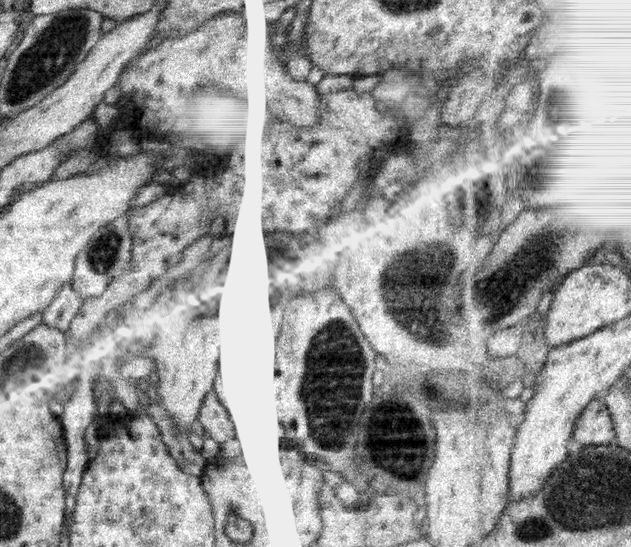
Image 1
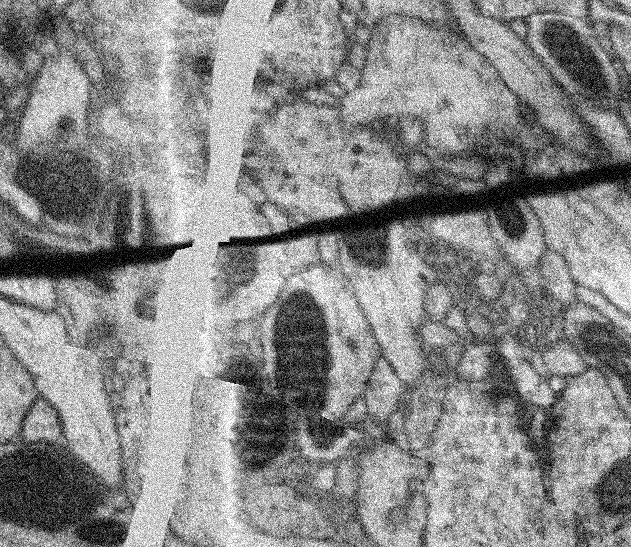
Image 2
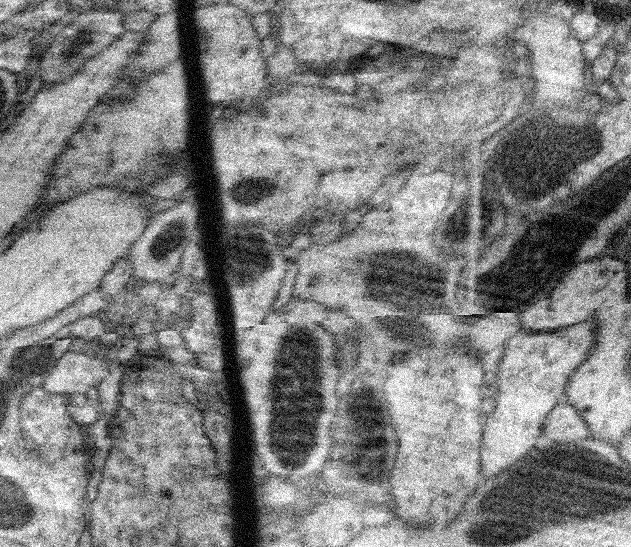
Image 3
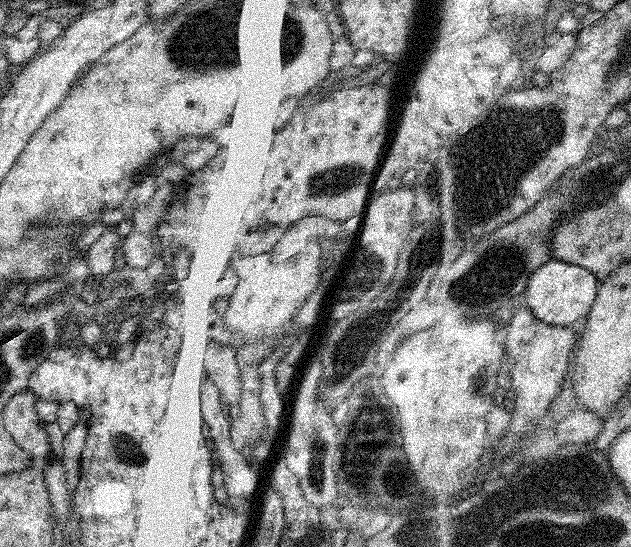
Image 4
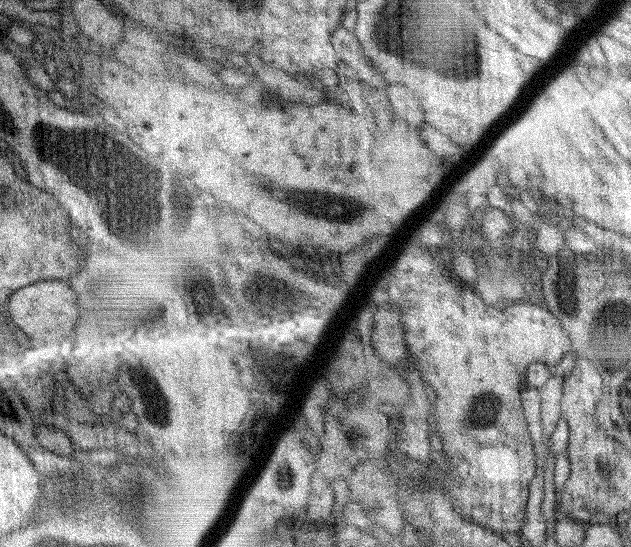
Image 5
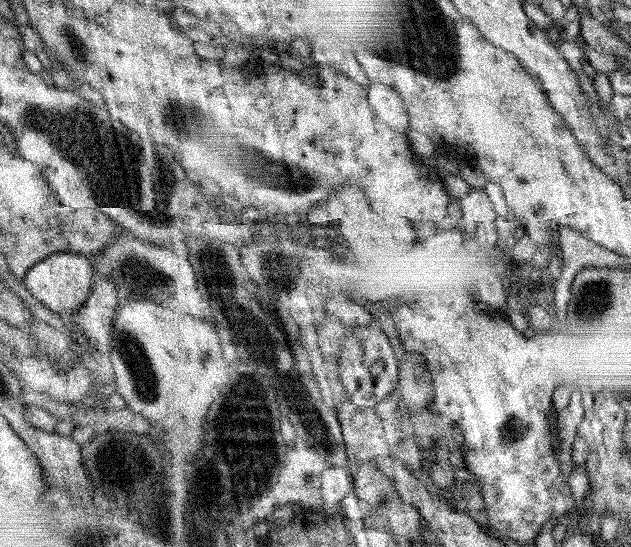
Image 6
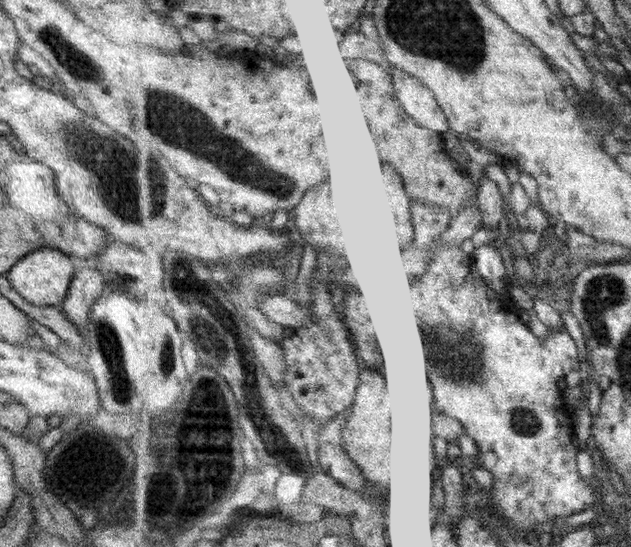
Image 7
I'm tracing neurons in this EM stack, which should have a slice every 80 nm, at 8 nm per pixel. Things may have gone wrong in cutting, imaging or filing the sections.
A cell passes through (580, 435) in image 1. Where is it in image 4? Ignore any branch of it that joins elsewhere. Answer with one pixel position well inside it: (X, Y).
(583, 426)

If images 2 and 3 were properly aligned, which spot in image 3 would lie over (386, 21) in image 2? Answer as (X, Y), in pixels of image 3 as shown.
(231, 14)

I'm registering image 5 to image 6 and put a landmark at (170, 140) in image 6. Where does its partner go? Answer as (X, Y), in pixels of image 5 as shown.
(189, 165)

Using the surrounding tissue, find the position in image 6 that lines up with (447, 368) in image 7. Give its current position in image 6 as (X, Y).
(445, 371)

